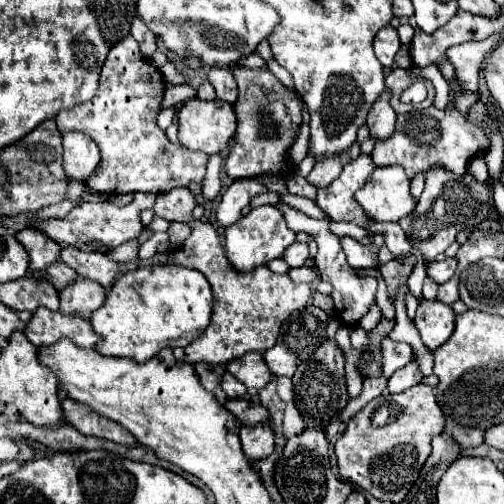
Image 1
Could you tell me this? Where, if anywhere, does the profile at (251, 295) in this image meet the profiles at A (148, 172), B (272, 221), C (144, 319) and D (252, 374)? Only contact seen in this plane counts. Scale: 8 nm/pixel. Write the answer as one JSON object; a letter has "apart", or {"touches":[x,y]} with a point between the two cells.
{"A":{"touches":[172,190]},"B":{"touches":[233,266]},"C":{"touches":[211,304]},"D":{"touches":[244,355]}}

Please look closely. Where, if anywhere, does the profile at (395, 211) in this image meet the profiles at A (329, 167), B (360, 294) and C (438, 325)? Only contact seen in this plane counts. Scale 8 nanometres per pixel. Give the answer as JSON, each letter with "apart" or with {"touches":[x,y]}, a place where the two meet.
{"A":"apart","B":"apart","C":"apart"}

